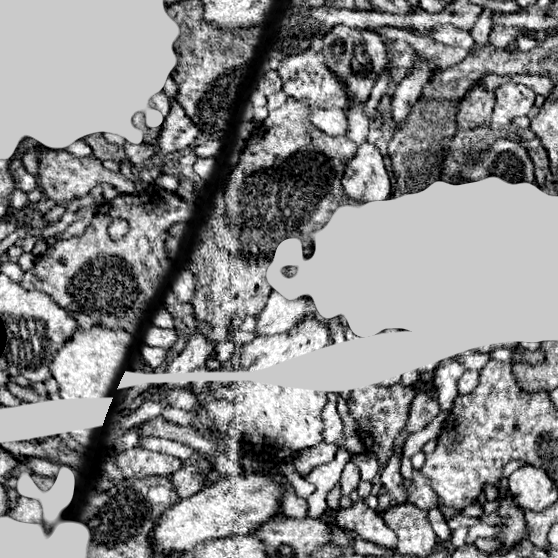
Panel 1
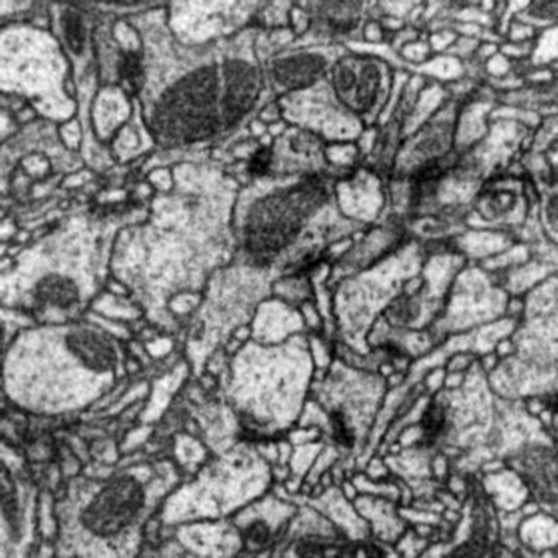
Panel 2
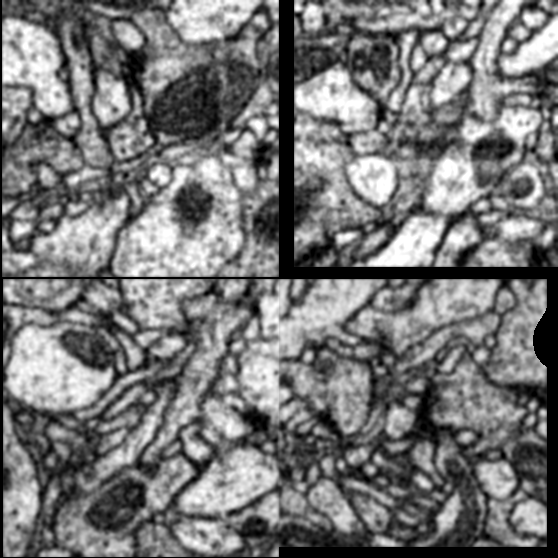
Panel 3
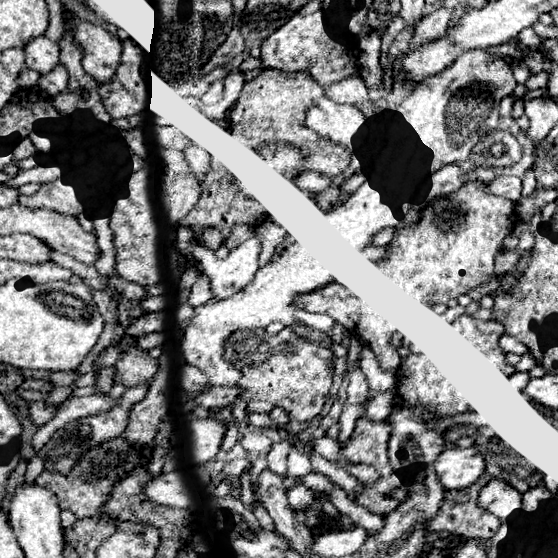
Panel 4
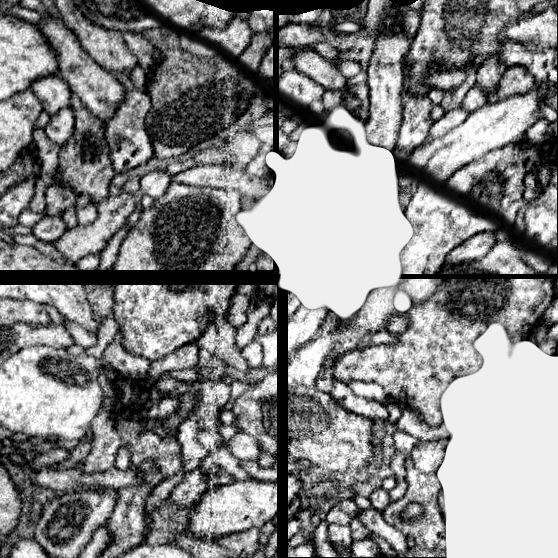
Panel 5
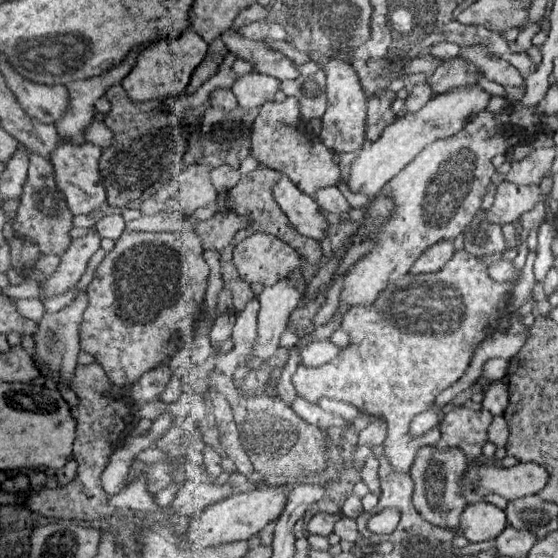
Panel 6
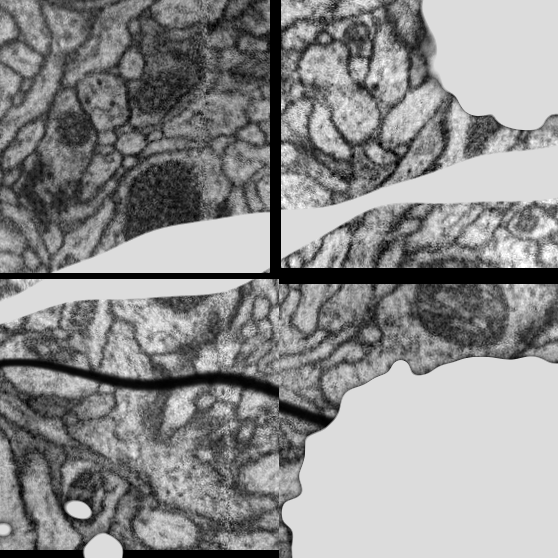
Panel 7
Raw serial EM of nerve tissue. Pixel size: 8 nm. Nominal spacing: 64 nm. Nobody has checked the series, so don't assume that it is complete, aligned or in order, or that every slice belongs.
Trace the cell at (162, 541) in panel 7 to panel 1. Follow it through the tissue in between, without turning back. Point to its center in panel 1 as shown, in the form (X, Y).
(238, 555)

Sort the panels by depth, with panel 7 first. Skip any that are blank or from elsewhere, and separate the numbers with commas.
7, 6, 5, 4, 3, 2, 1

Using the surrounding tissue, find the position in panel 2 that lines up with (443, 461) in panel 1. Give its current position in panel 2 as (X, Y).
(418, 455)

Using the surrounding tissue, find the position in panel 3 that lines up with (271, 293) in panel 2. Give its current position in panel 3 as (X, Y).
(273, 292)

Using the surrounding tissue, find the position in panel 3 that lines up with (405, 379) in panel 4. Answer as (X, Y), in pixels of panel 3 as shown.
(439, 393)

